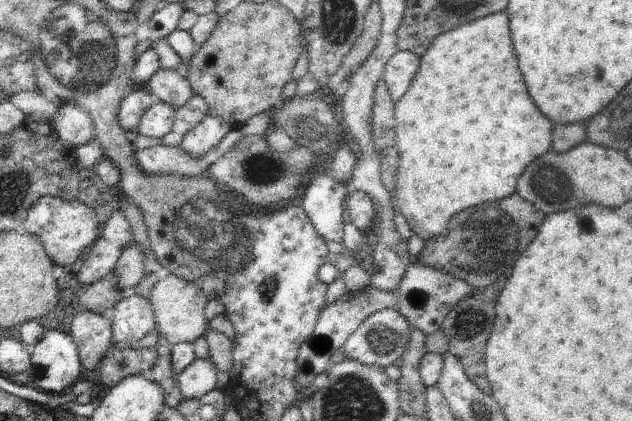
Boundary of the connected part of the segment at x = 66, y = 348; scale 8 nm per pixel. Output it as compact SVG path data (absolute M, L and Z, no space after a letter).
M46 330L44 338L31 348L31 365L27 372L30 374L27 386L40 392L63 394L70 391L83 373L78 345L71 339L70 334Z

